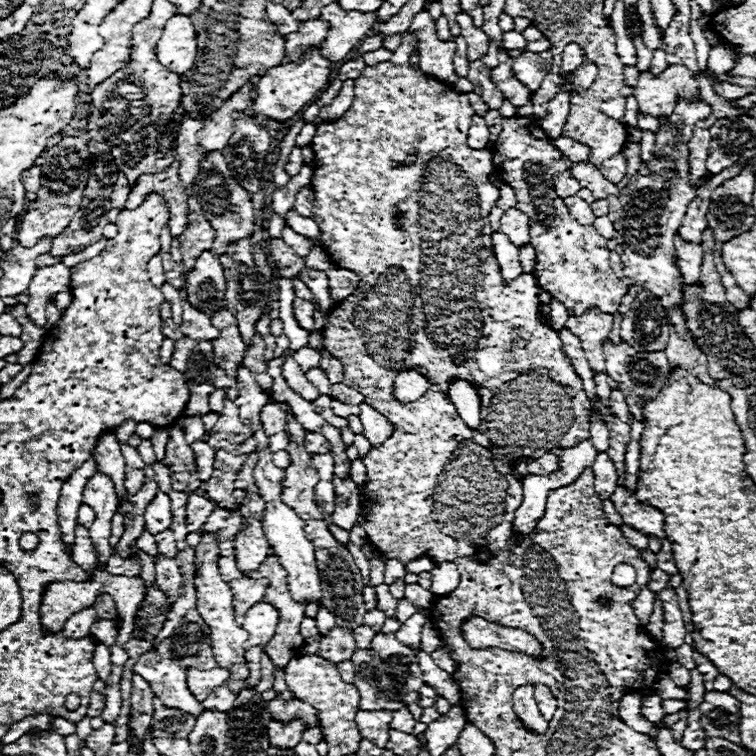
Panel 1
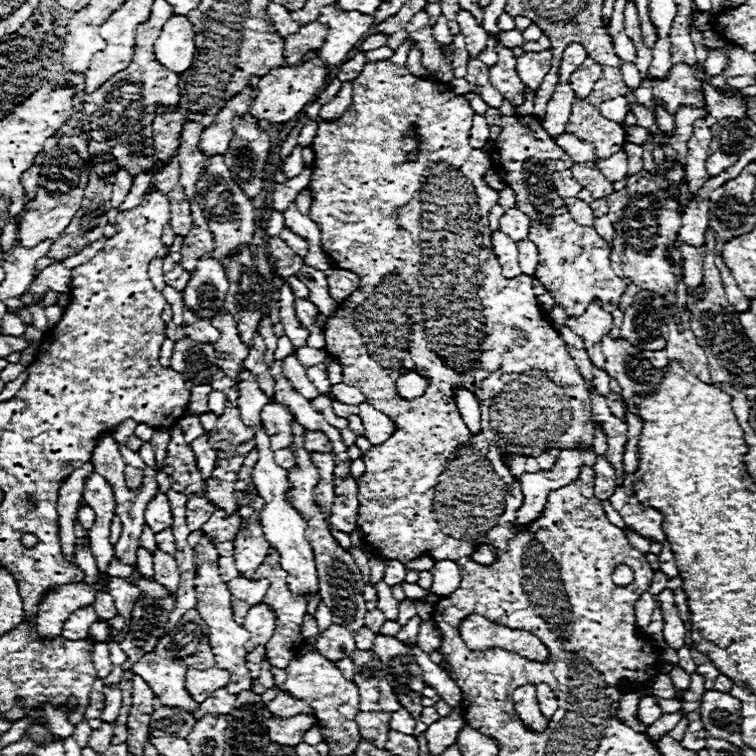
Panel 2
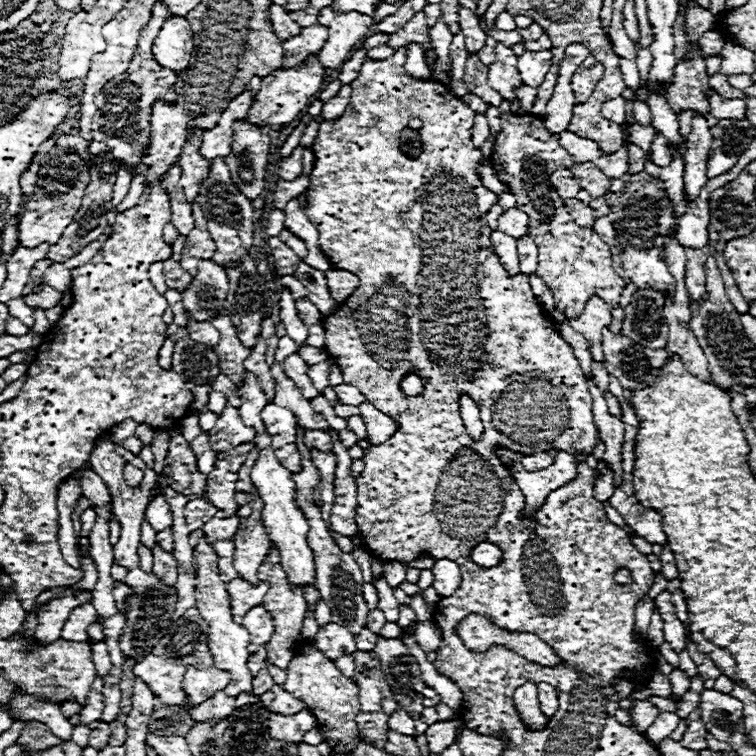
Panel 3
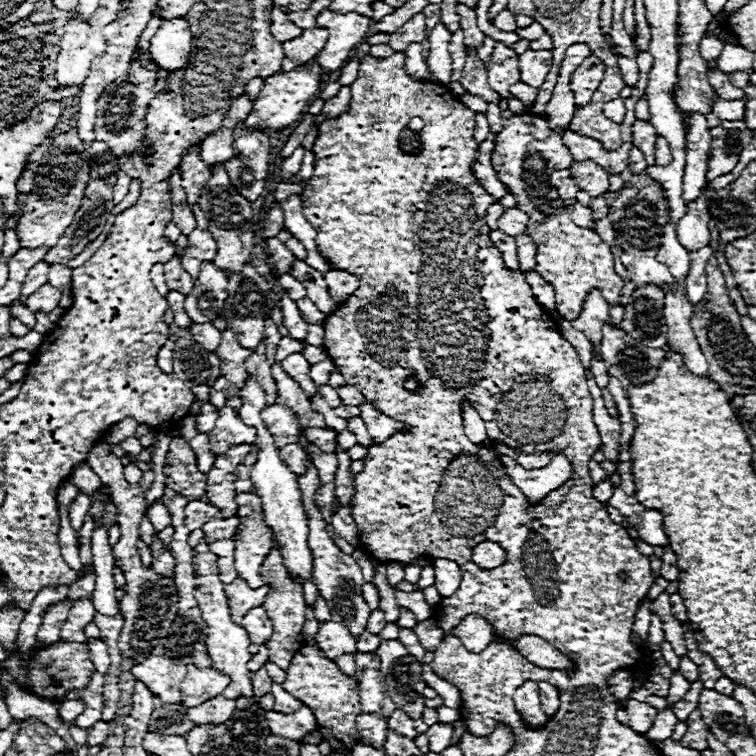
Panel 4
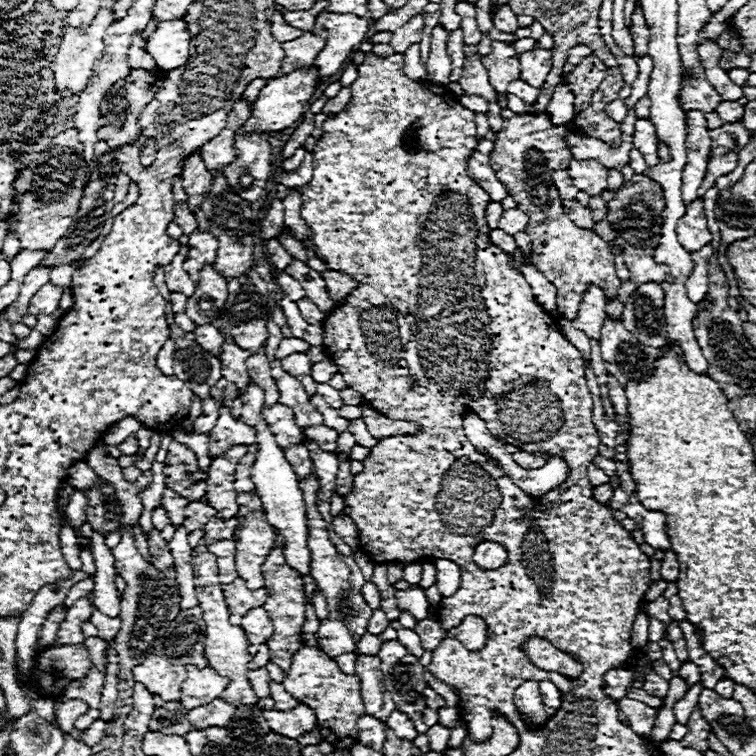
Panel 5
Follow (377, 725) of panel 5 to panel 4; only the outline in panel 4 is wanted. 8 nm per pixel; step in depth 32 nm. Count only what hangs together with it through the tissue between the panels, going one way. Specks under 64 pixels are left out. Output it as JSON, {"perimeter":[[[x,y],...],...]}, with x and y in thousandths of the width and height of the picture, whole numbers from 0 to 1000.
{"perimeter":[[[474,944],[471,958],[474,958],[479,984],[495,987],[500,992],[508,989],[511,968],[513,968],[513,958],[511,958],[508,947],[503,947],[503,944]]]}

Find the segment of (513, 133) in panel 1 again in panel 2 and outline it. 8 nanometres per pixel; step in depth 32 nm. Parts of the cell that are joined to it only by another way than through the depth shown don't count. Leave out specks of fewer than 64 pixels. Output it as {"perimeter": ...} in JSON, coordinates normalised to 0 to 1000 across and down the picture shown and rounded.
{"perimeter":[[[664,153],[664,175],[651,196],[651,220],[661,238],[680,251],[683,275],[704,291],[698,315],[712,328],[706,365],[720,376],[730,394],[746,405],[751,418],[772,415],[786,397],[791,397],[802,413],[812,413],[828,376],[807,354],[804,320],[783,299],[767,299],[759,291],[751,291],[751,275],[730,246],[730,230],[751,225],[757,217],[754,206],[733,190],[733,183],[725,180],[706,153]]]}

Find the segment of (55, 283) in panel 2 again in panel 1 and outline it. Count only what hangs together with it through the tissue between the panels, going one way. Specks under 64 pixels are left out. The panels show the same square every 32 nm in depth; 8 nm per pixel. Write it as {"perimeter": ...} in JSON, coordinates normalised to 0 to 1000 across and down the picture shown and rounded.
{"perimeter":[[[82,347],[50,354],[42,368],[42,376],[37,378],[40,389],[40,397],[34,402],[37,421],[56,434],[61,429],[61,415],[58,415],[61,402],[71,389],[87,384],[90,378],[93,378],[93,354],[87,354]]]}

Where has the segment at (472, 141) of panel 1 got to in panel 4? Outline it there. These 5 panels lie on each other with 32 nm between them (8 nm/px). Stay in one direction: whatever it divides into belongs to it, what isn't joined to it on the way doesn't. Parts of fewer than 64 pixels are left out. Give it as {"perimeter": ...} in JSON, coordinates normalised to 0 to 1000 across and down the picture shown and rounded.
{"perimeter":[[[630,151],[630,167],[627,167],[627,185],[630,190],[640,188],[648,177],[648,167],[646,167],[646,159],[640,151]]]}

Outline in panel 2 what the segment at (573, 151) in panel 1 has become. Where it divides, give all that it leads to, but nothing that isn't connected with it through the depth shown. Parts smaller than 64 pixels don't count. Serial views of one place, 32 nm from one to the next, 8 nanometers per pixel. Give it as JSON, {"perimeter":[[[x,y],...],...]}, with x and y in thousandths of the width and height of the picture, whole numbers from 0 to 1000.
{"perimeter":[[[746,175],[746,177],[741,177],[741,180],[735,183],[735,190],[757,209],[757,214],[771,216],[774,214],[774,206],[776,213],[784,213],[786,193],[778,190],[778,188],[762,185],[762,180],[757,183],[757,180],[749,180],[749,175]]]}

